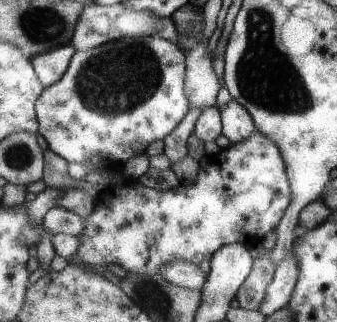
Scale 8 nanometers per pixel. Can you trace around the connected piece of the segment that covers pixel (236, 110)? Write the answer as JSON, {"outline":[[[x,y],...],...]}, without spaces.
{"outline":[[[232,98],[221,109],[223,134],[231,143],[250,138],[257,130],[252,115],[236,99]]]}

